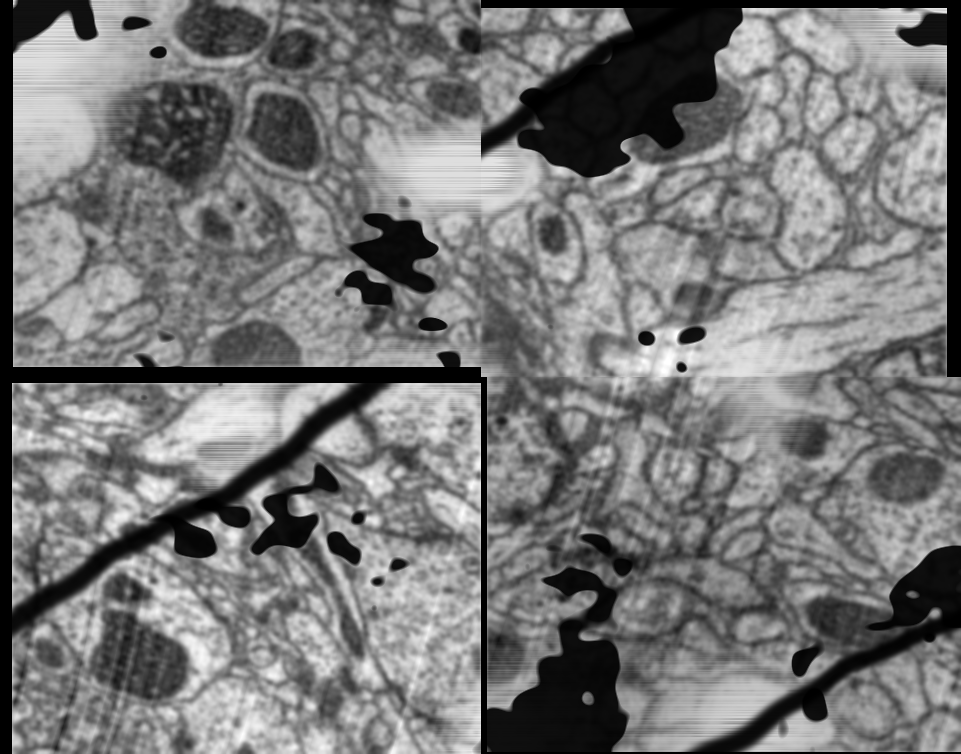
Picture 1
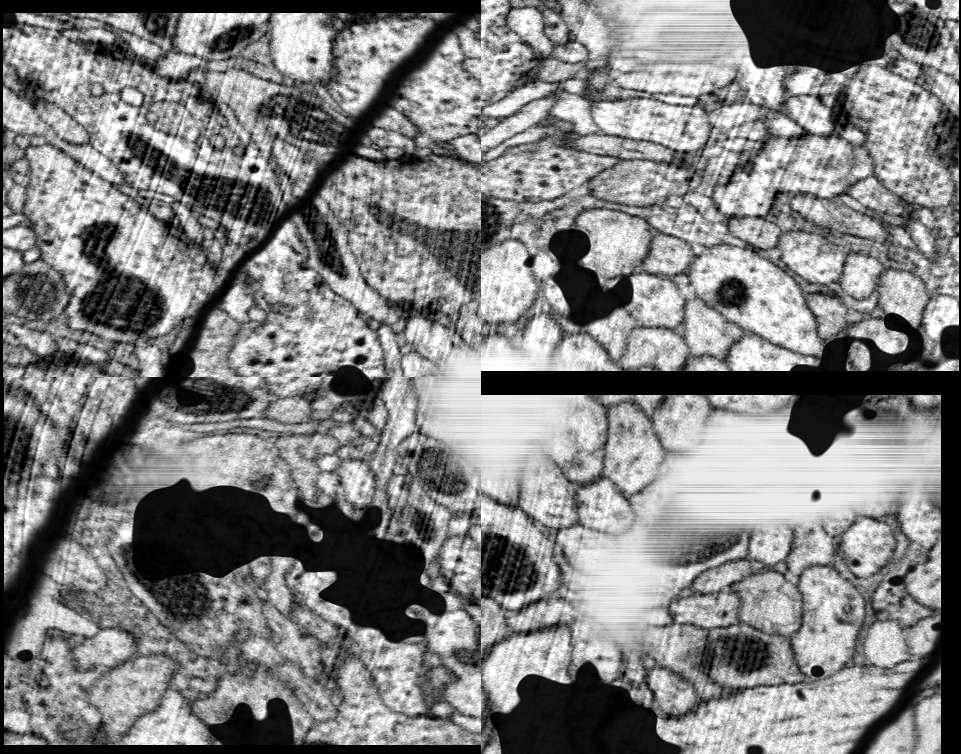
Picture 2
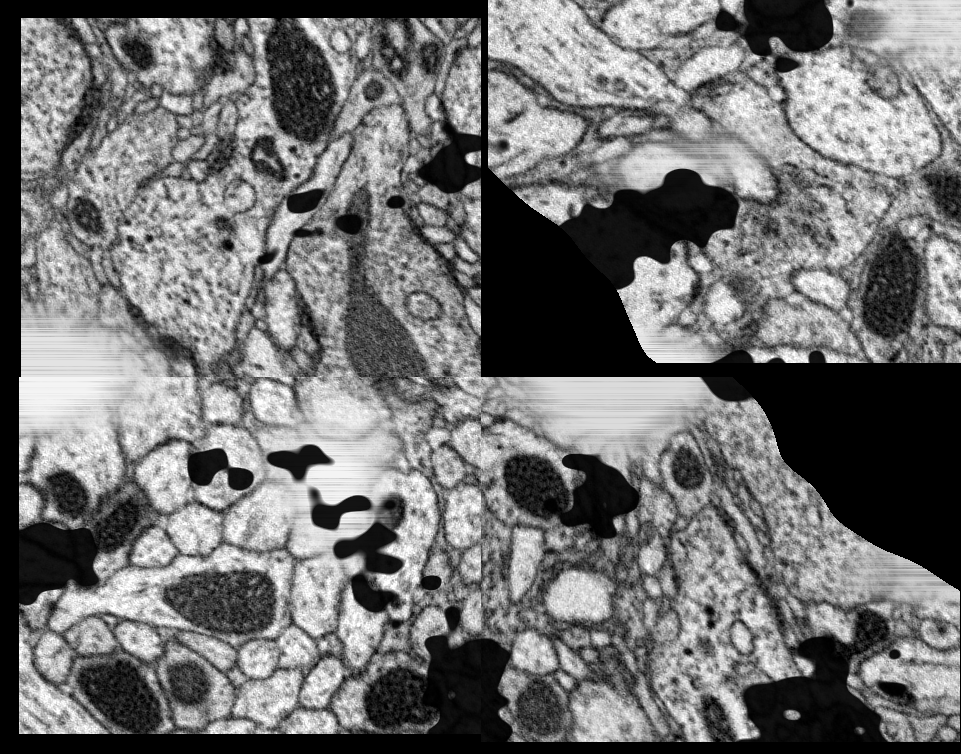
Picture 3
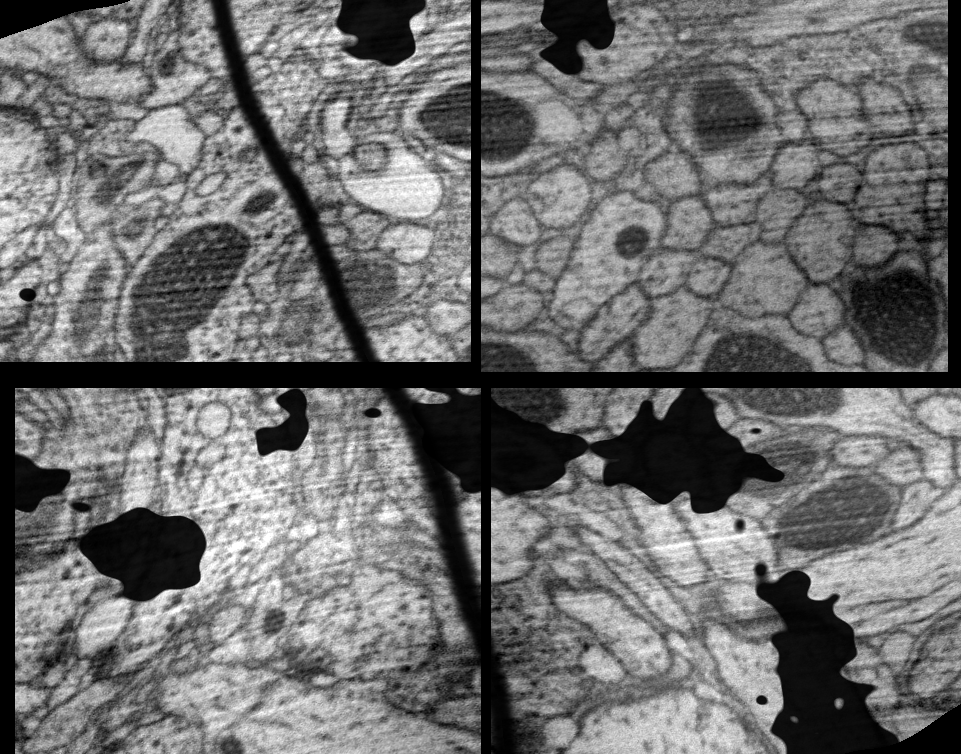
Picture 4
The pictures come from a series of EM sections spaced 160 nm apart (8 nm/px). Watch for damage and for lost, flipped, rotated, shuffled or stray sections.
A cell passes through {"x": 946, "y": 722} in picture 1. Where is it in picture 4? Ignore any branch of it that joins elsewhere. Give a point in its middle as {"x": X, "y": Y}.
{"x": 448, "y": 318}

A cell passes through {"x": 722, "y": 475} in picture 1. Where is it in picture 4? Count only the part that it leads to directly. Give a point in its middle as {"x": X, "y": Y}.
{"x": 495, "y": 17}

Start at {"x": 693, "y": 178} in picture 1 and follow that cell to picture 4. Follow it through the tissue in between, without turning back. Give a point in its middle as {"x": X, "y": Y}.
{"x": 744, "y": 433}

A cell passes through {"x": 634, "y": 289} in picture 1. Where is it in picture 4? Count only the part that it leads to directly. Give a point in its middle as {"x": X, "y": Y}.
{"x": 917, "y": 496}

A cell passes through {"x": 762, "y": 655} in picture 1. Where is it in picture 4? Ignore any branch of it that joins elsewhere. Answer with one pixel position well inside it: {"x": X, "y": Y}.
{"x": 605, "y": 160}

